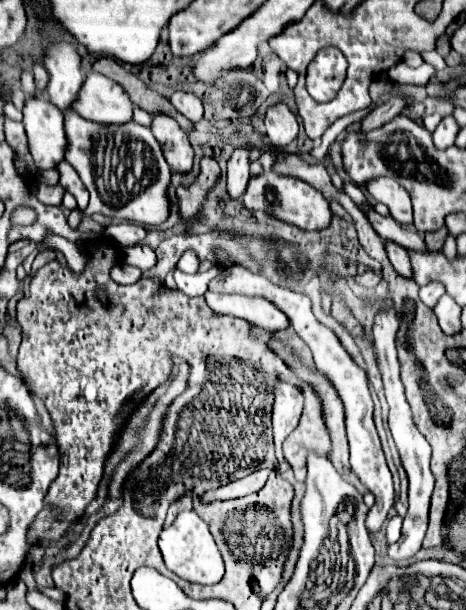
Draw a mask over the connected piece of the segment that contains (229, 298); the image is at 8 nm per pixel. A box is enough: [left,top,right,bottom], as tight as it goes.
[204,291,288,332]

